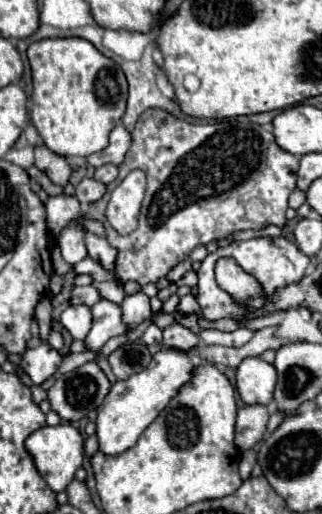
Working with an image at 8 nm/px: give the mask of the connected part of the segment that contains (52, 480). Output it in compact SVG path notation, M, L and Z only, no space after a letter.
M60 423L56 427L42 427L42 429L34 431L26 439L24 447L30 453L38 473L44 477L44 481L48 483L48 487L54 493L60 493L60 491L64 491L68 487L68 483L74 479L76 469L84 461L84 441L82 441L82 435L70 423Z

